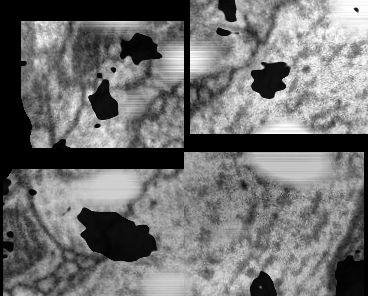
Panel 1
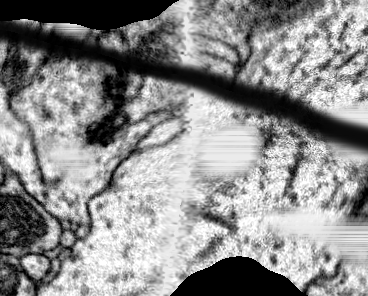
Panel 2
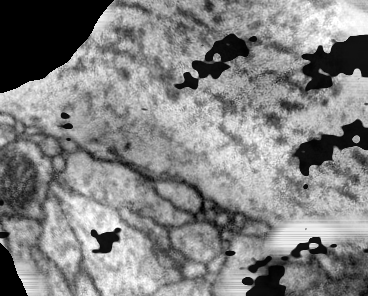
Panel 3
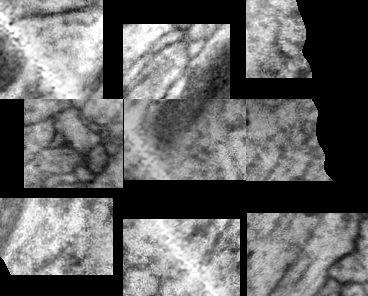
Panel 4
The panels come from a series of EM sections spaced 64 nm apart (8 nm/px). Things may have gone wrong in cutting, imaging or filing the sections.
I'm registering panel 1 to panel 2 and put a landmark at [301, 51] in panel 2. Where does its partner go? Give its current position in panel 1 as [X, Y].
[320, 27]

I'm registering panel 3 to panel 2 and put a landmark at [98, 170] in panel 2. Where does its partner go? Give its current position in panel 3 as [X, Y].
[123, 184]

